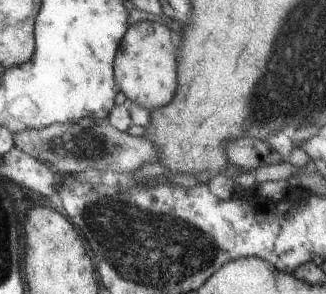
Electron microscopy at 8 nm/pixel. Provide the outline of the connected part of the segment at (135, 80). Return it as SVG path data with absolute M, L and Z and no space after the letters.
M149 20L131 24L125 32L125 40L121 40L121 56L117 56L117 64L113 64L113 72L117 72L116 85L124 98L147 112L167 105L177 84L173 52L169 30L163 24Z

